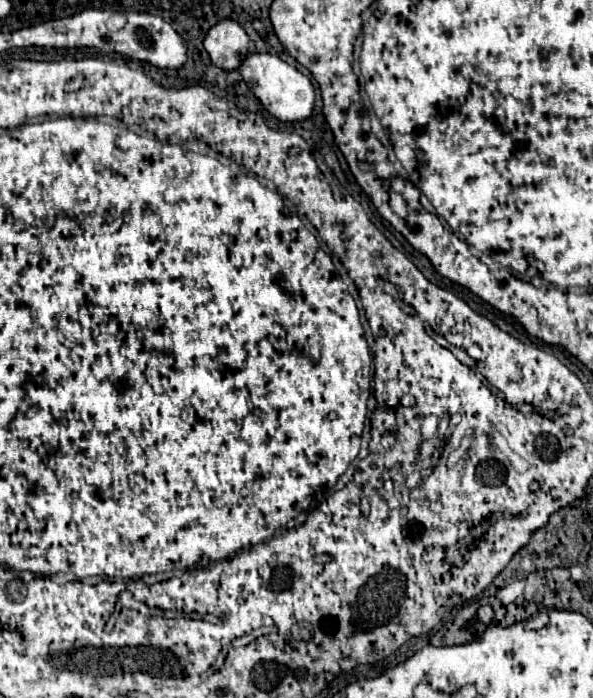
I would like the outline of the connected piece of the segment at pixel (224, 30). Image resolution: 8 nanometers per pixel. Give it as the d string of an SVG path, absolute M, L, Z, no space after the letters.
M223 18L209 28L203 46L215 66L223 70L235 70L243 62L243 56L247 56L249 36L239 26L239 22Z

